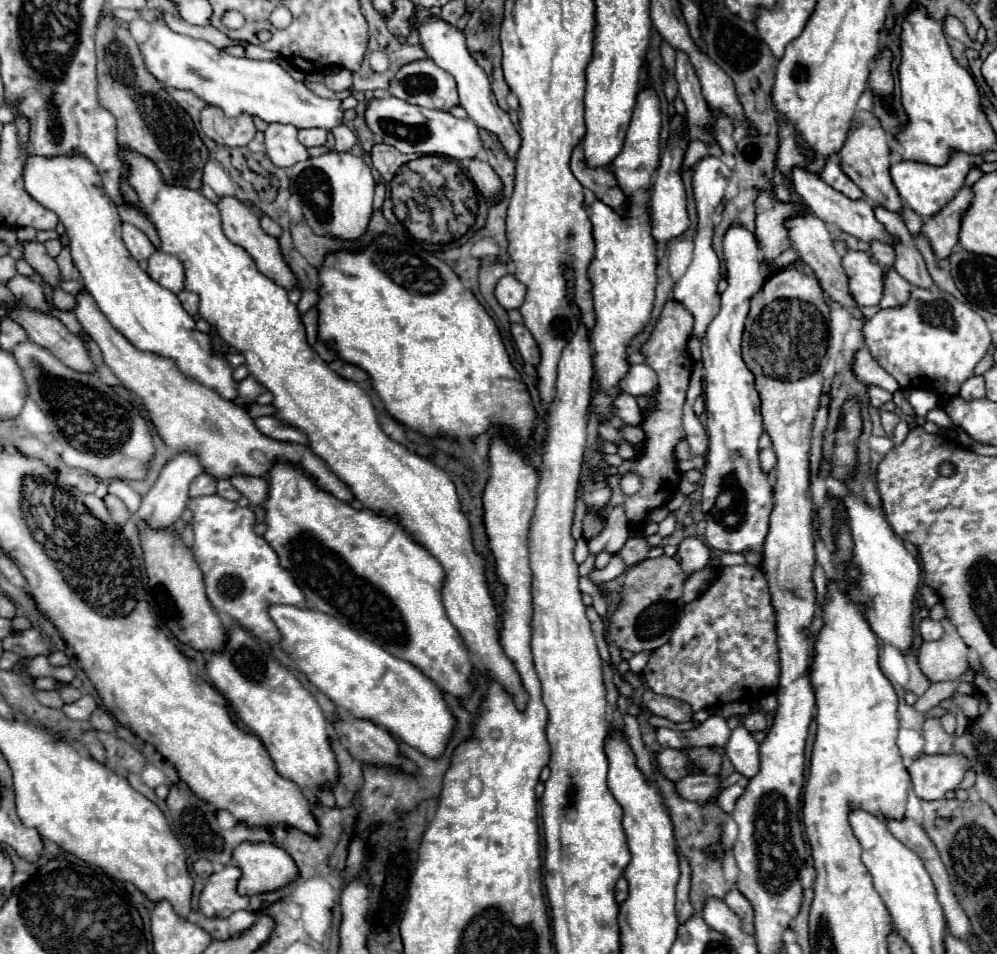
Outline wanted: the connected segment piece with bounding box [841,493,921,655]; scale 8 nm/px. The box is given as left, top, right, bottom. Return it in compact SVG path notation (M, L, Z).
M853 493L843 495L841 503L847 511L847 523L853 535L853 563L861 569L861 577L853 583L851 597L857 603L867 603L867 621L881 643L897 647L903 655L913 643L913 611L921 579L917 559L903 547L903 541L893 533L881 511L873 509Z

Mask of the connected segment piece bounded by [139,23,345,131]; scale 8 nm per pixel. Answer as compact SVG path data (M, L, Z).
M163 23L151 25L151 35L139 45L147 71L165 87L187 89L201 97L207 105L223 109L227 117L247 113L265 123L285 123L297 129L321 127L331 131L343 125L343 101L315 95L303 81L295 81L277 61L255 61L247 57L233 57L207 41L193 39L171 31Z

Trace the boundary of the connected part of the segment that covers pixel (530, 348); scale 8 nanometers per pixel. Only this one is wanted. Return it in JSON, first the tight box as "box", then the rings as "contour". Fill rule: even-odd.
{"box":[511,323,539,365],"contour":[[[515,323],[511,325],[511,333],[513,333],[513,339],[517,343],[517,349],[521,353],[521,357],[525,359],[525,363],[531,363],[531,365],[539,365],[539,347],[537,347],[537,341],[533,339],[533,335],[529,333],[529,329],[521,323]]]}

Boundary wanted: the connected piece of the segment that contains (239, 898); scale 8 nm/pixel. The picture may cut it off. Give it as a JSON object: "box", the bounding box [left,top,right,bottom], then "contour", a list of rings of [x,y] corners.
{"box":[199,865,249,919],"contour":[[[227,865],[219,873],[213,873],[199,899],[201,913],[207,917],[223,917],[227,919],[231,913],[249,907],[249,897],[237,893],[237,881],[241,877],[241,869],[237,865]]]}

